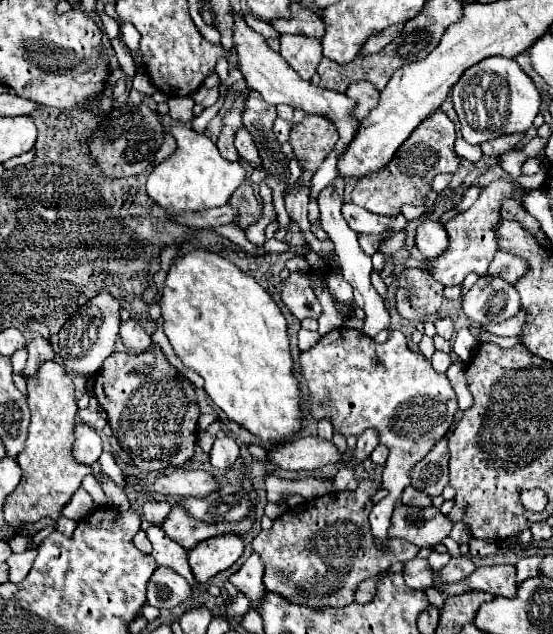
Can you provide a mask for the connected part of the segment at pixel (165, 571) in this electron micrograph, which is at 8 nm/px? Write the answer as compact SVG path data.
M158 567L148 581L148 603L158 609L172 609L186 601L190 585L168 567Z

